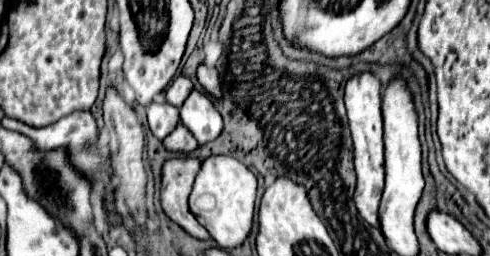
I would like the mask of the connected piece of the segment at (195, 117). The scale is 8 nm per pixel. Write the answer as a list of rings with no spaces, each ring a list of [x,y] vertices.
[[[197,90],[189,94],[189,98],[179,108],[179,112],[183,126],[189,128],[189,132],[195,136],[199,144],[207,144],[215,140],[223,130],[221,114],[213,106],[213,102]]]

